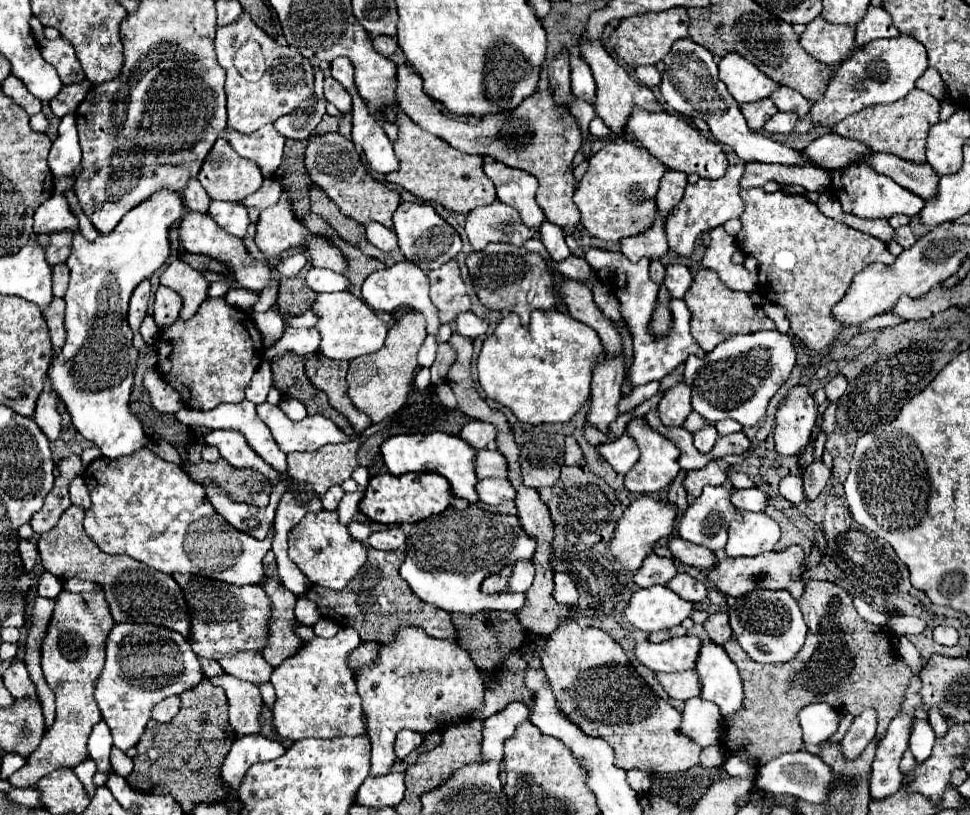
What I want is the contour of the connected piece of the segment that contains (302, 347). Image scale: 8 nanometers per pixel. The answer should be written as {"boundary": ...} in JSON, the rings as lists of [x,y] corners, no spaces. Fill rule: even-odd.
{"boundary":[[[286,329],[284,337],[274,343],[270,349],[266,349],[264,357],[266,361],[274,361],[282,357],[284,353],[296,353],[296,355],[310,355],[318,349],[318,333],[314,329]]]}

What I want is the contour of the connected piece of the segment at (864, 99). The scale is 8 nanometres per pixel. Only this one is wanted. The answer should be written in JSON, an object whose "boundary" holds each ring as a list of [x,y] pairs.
{"boundary":[[[898,35],[894,39],[878,39],[858,47],[834,73],[828,91],[822,101],[814,103],[810,115],[820,125],[838,123],[844,117],[858,113],[870,105],[892,103],[902,99],[914,89],[916,79],[928,69],[926,47],[908,35]]]}

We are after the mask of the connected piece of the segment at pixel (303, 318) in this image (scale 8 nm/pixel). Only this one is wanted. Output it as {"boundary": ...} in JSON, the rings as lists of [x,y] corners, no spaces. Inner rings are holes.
{"boundary":[[[274,303],[272,309],[276,309],[276,311],[282,315],[284,323],[286,323],[288,327],[312,327],[312,325],[316,323],[316,315],[314,315],[312,311],[306,311],[306,313],[302,313],[302,315],[286,315],[286,313],[280,311],[278,303]]]}

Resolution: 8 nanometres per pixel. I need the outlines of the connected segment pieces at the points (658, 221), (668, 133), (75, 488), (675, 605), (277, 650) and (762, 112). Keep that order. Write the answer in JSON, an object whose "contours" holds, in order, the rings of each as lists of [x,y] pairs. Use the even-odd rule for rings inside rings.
{"contours":[[[[656,210],[654,225],[650,229],[620,241],[620,251],[630,261],[638,261],[642,257],[660,259],[662,255],[666,255],[668,243],[666,243],[666,235],[664,235],[664,218],[659,210]]],[[[634,111],[626,131],[632,131],[632,135],[636,139],[640,139],[642,147],[646,147],[656,159],[660,159],[666,167],[676,169],[676,171],[684,171],[684,173],[698,173],[700,177],[706,179],[718,179],[726,173],[728,169],[728,159],[722,151],[722,147],[714,141],[710,141],[708,137],[704,137],[702,133],[698,133],[698,129],[694,129],[694,125],[686,123],[684,117],[680,115],[670,115],[666,111],[662,113],[650,113],[650,111]]],[[[72,481],[70,483],[70,501],[78,507],[82,507],[84,511],[90,509],[90,491],[84,485],[84,481]]],[[[664,585],[638,589],[624,609],[624,617],[636,629],[646,633],[680,625],[700,605],[690,605]]],[[[266,577],[260,587],[266,591],[266,595],[272,601],[272,619],[270,619],[270,635],[268,643],[262,649],[264,659],[272,665],[278,667],[286,657],[294,655],[298,647],[302,647],[302,639],[298,639],[292,631],[294,627],[294,605],[296,605],[296,595],[282,587],[282,583]]],[[[760,99],[758,103],[742,103],[740,109],[752,131],[760,131],[764,127],[764,123],[778,111],[774,107],[772,99]]]]}

